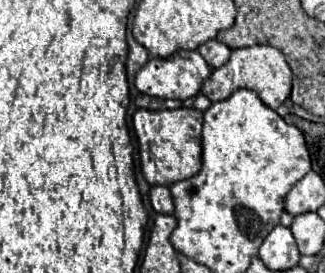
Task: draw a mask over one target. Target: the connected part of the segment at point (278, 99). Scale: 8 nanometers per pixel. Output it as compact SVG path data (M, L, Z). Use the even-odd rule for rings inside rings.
M267 44L231 50L231 58L227 60L227 64L223 64L221 68L215 68L211 72L211 76L203 82L201 94L207 96L211 102L219 102L219 100L225 100L227 96L231 96L239 88L249 88L249 90L257 92L257 96L263 100L263 104L267 104L273 110L277 106L281 106L289 98L289 92L291 92L291 68L285 62L283 52L273 46L267 46Z

